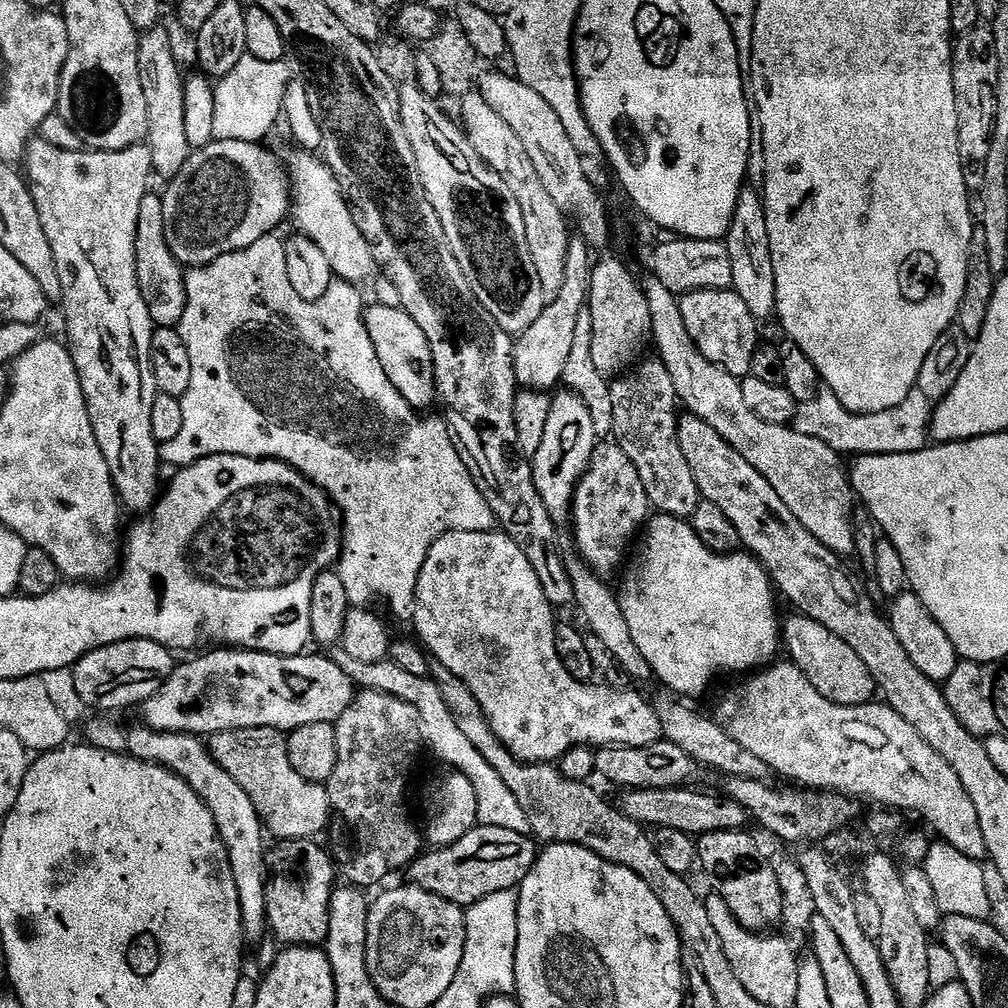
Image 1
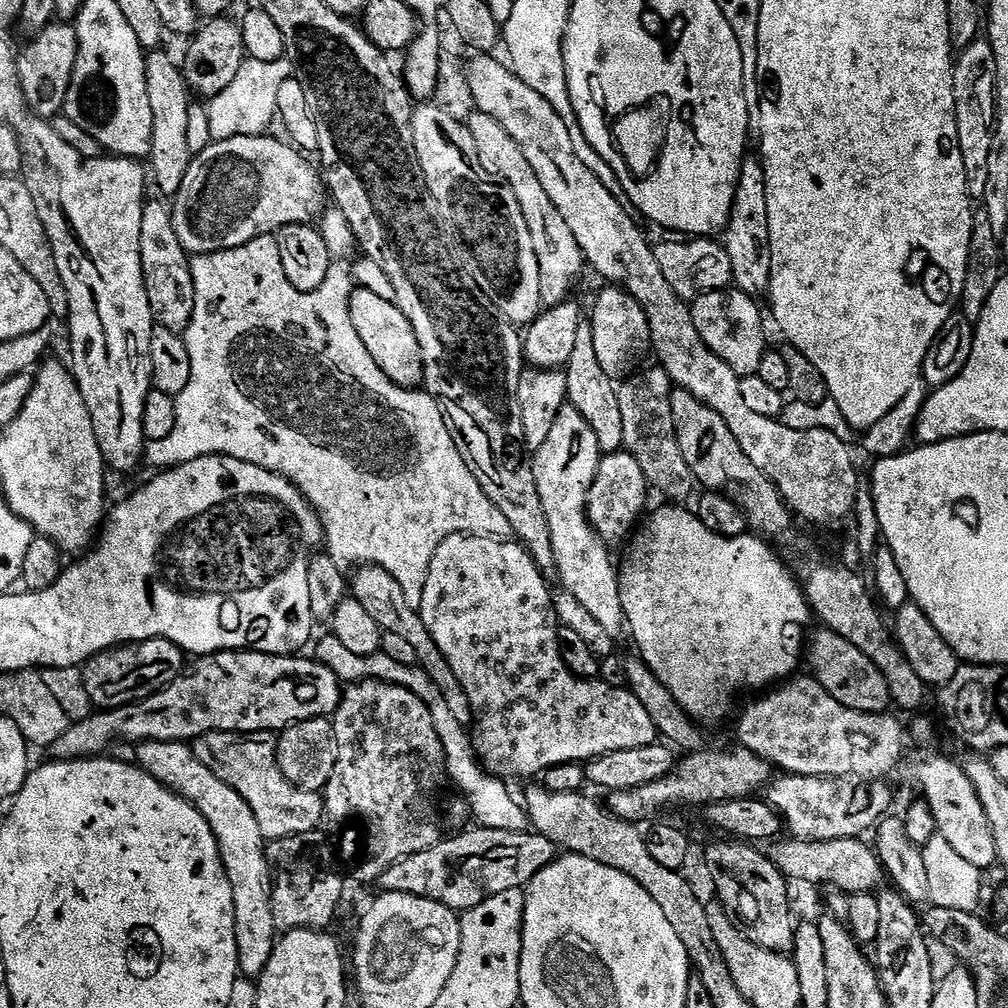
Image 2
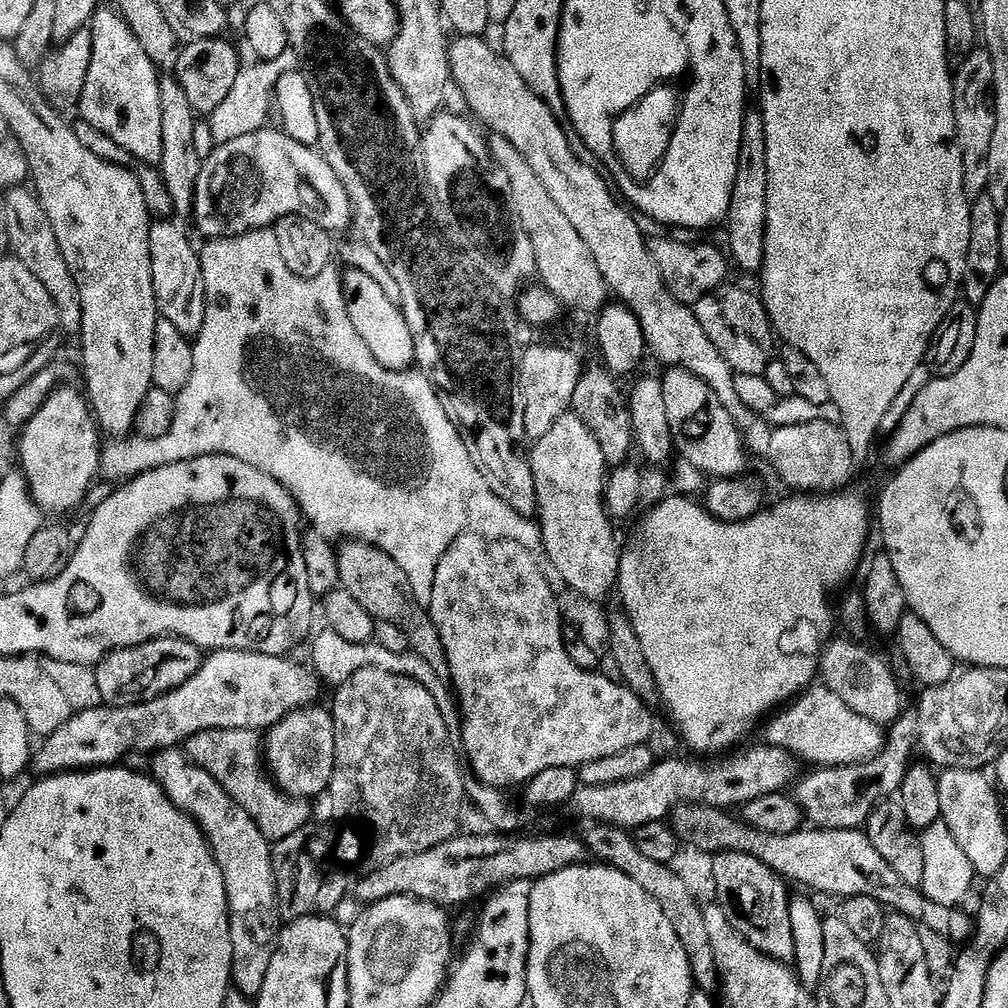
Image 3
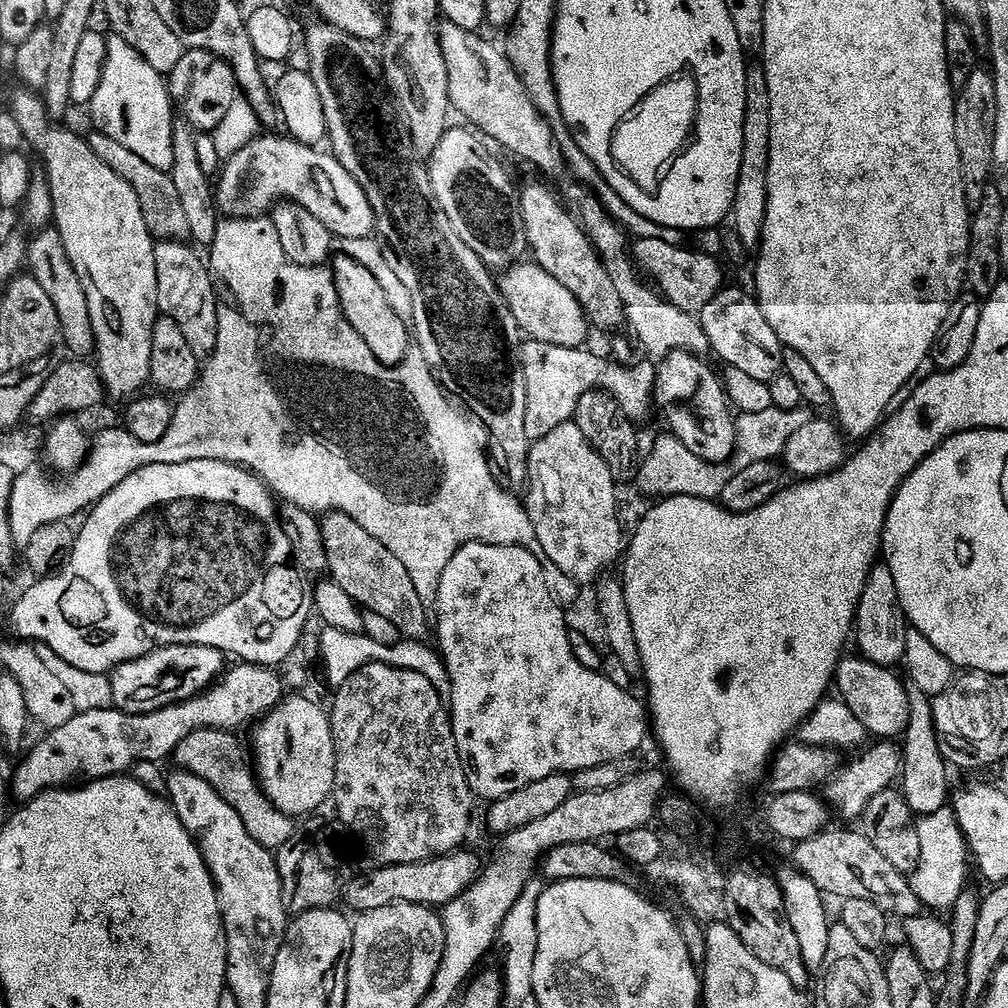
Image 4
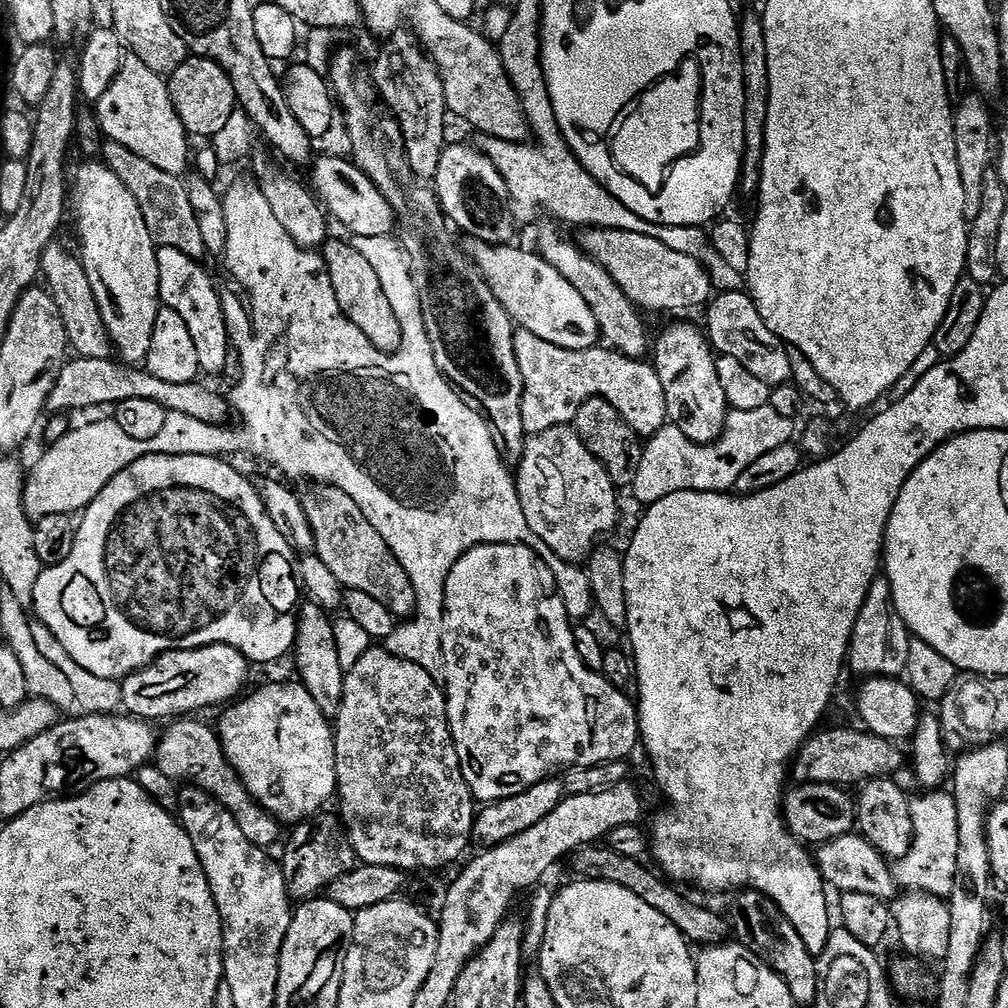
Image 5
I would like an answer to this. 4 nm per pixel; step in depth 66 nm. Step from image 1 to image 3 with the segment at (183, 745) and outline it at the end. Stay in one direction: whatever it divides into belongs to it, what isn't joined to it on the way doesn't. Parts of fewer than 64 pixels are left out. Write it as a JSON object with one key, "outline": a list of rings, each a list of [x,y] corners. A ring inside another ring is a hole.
{"outline":[[[163,748],[151,757],[150,775],[156,781],[158,787],[189,816],[199,828],[204,831],[204,837],[208,839],[208,845],[212,847],[214,858],[222,870],[222,882],[226,882],[226,898],[228,899],[228,917],[230,918],[230,942],[234,946],[234,958],[232,959],[232,982],[235,991],[242,995],[254,998],[262,990],[262,982],[266,982],[266,973],[270,970],[270,958],[274,958],[276,940],[280,937],[282,917],[280,904],[276,900],[276,875],[272,869],[272,844],[258,830],[254,818],[202,770],[191,758],[187,751],[180,748]]]}

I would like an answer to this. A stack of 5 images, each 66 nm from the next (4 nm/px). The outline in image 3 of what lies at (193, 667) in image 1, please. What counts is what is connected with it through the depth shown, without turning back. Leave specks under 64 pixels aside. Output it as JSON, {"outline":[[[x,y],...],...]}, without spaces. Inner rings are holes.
{"outline":[[[226,648],[223,650],[216,650],[211,653],[201,664],[196,674],[174,690],[170,690],[166,694],[162,694],[158,698],[154,698],[145,704],[131,704],[125,708],[113,708],[111,706],[101,706],[99,708],[91,708],[85,712],[78,712],[72,715],[68,721],[62,726],[58,726],[58,730],[54,730],[54,734],[47,737],[43,741],[44,744],[35,749],[34,755],[31,759],[31,771],[36,771],[37,777],[43,778],[45,776],[55,776],[61,772],[79,772],[81,770],[91,770],[93,768],[102,768],[105,766],[116,766],[123,761],[126,754],[131,751],[142,751],[147,754],[155,754],[160,752],[163,748],[180,748],[191,736],[198,734],[202,730],[270,730],[282,718],[295,712],[298,708],[307,708],[317,703],[317,696],[320,692],[320,682],[316,674],[309,667],[302,667],[290,660],[287,657],[262,655],[260,652],[236,652],[233,648]]]}

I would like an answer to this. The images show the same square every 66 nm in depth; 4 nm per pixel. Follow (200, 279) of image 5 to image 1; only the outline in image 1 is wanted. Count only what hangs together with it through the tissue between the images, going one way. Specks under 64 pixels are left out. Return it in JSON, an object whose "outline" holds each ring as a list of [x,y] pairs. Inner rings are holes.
{"outline":[[[149,190],[142,198],[136,231],[136,277],[140,283],[140,293],[148,307],[153,325],[162,328],[176,328],[186,310],[186,272],[166,242],[166,230],[162,218],[162,199]]]}

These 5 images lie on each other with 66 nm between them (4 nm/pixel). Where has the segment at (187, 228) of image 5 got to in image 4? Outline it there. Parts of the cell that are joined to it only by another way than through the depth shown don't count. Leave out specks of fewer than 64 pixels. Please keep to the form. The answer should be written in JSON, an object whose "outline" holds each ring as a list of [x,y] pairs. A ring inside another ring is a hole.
{"outline":[[[92,130],[87,133],[88,145],[102,158],[111,168],[122,178],[126,178],[138,194],[139,201],[142,202],[142,212],[146,218],[146,226],[152,231],[153,237],[157,241],[178,240],[183,241],[191,233],[190,222],[186,222],[186,210],[182,207],[182,198],[178,198],[178,190],[174,186],[171,175],[146,162],[143,158],[138,158],[134,150],[126,150],[122,142],[114,142],[106,134]]]}

